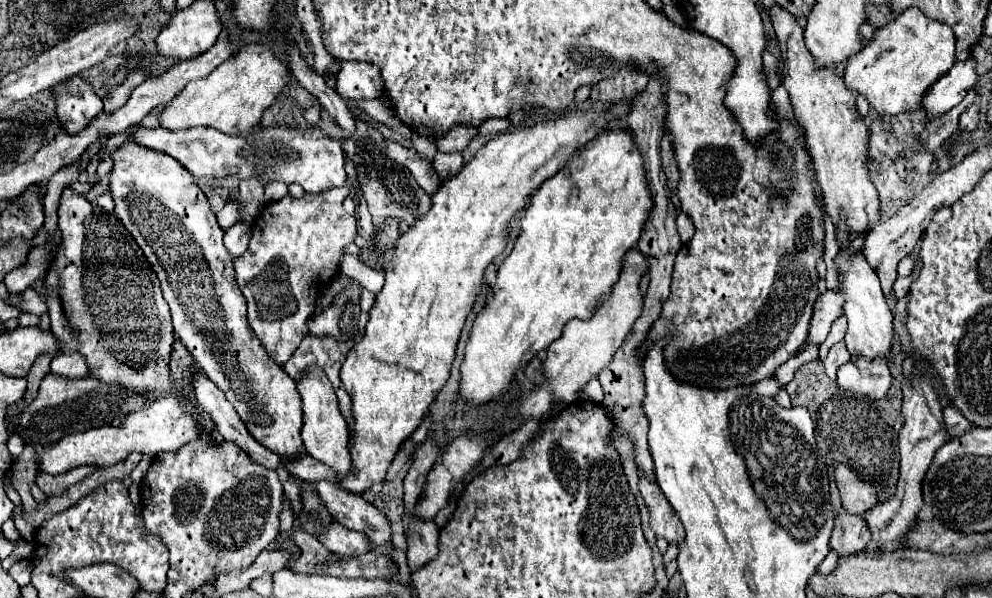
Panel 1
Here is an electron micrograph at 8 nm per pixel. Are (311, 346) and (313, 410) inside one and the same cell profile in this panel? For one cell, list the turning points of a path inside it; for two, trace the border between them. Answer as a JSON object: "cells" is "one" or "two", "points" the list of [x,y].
{"cells":"two","points":[[295,380],[301,379],[309,366],[322,368],[323,372],[326,372],[331,386],[334,388],[341,412]]}

